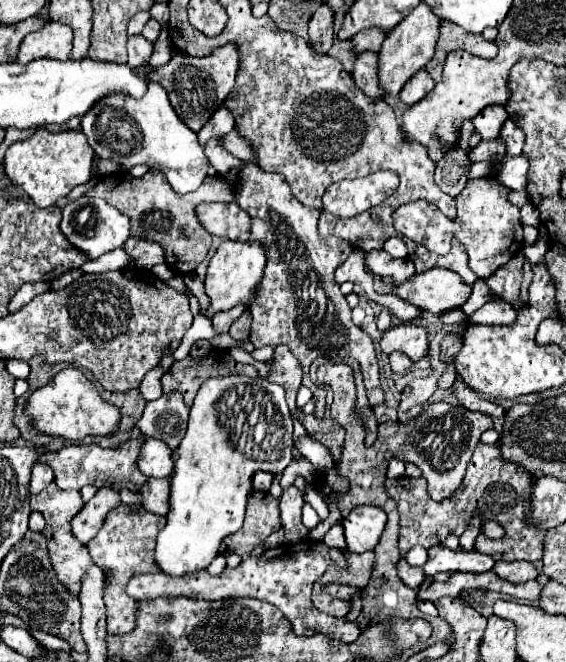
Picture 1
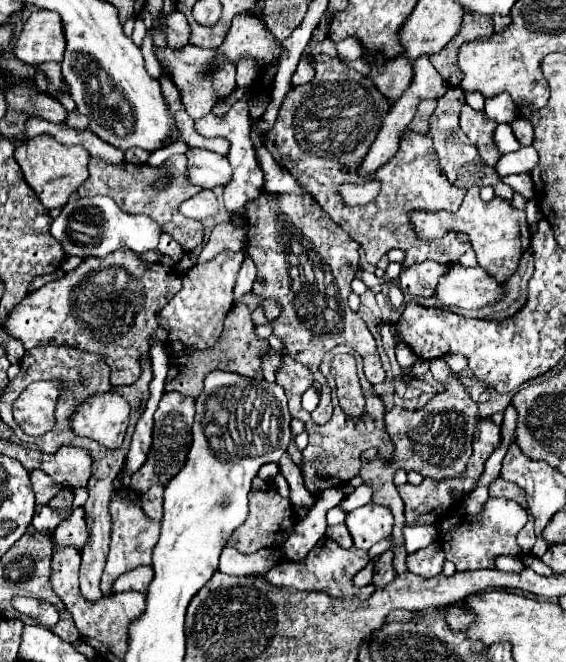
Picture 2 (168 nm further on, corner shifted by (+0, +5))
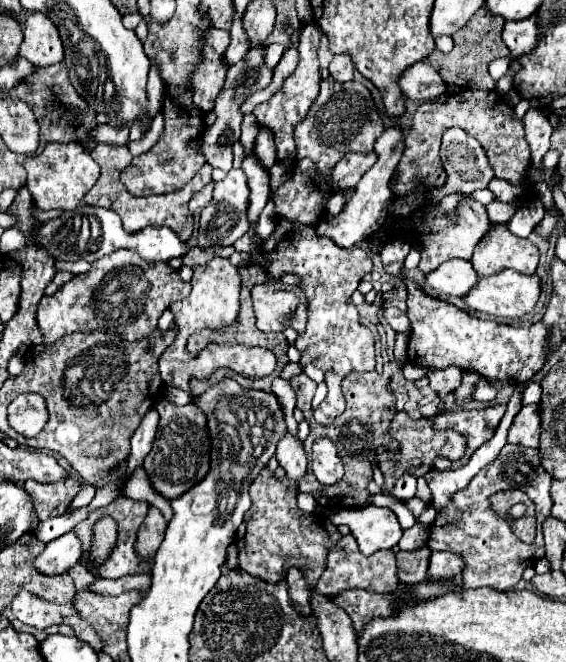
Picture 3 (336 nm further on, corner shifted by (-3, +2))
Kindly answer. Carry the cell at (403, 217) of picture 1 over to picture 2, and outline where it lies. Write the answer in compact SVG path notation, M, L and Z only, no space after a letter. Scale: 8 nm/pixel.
M472 187L468 189L462 207L456 213L440 211L440 213L428 213L428 211L416 211L412 217L414 229L418 231L418 237L422 241L428 239L442 239L448 231L462 231L470 237L472 249L476 253L478 265L484 267L488 273L492 273L498 281L506 281L510 275L518 273L520 259L530 247L530 227L526 223L524 211L518 211L510 205L510 201L504 199L492 199L490 203L480 199L480 189Z

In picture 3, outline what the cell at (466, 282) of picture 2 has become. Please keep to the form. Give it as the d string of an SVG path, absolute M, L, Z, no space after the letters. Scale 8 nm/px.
M501 270L497 274L491 276L481 276L477 280L477 284L465 292L463 302L467 304L467 308L481 312L481 314L489 314L489 316L503 316L503 318L523 318L525 314L529 314L539 298L539 278L537 274L519 274L515 270Z

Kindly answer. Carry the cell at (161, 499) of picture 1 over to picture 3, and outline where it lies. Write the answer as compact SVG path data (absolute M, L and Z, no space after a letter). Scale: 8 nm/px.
M149 506L149 512L137 534L137 554L141 554L143 558L153 558L159 544L163 542L165 528L167 528L165 516L155 506Z

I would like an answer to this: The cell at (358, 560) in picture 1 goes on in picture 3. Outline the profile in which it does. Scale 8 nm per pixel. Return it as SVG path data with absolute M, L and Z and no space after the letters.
M429 548L397 554L397 576L401 584L417 584L427 578Z

